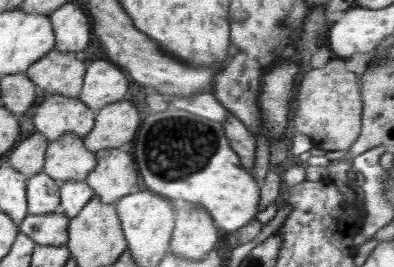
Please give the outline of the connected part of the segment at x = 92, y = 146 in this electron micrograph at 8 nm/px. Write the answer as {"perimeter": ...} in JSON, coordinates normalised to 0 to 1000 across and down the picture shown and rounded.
{"perimeter":[[[327,367],[279,390],[246,416],[236,483],[211,509],[213,536],[234,569],[305,554],[340,521],[358,457]]]}

